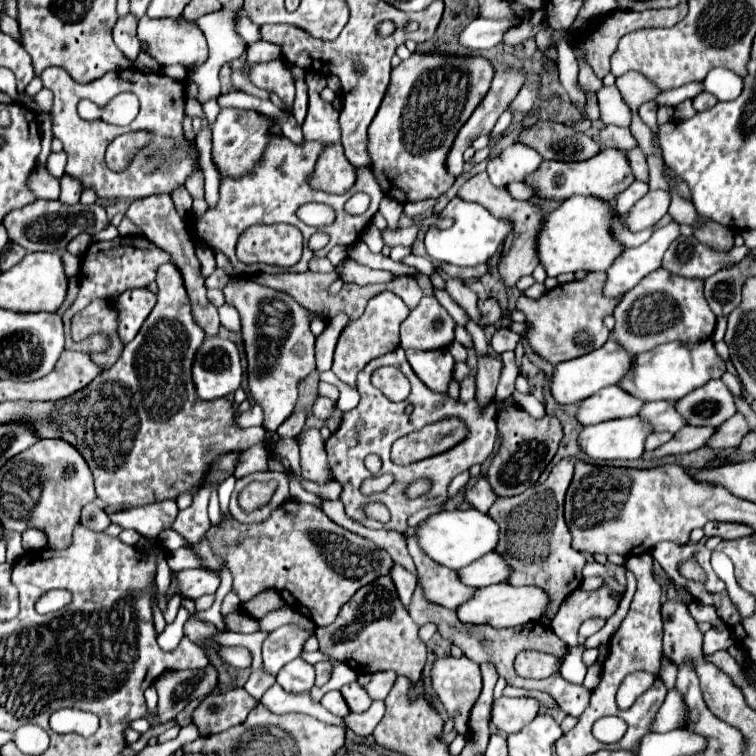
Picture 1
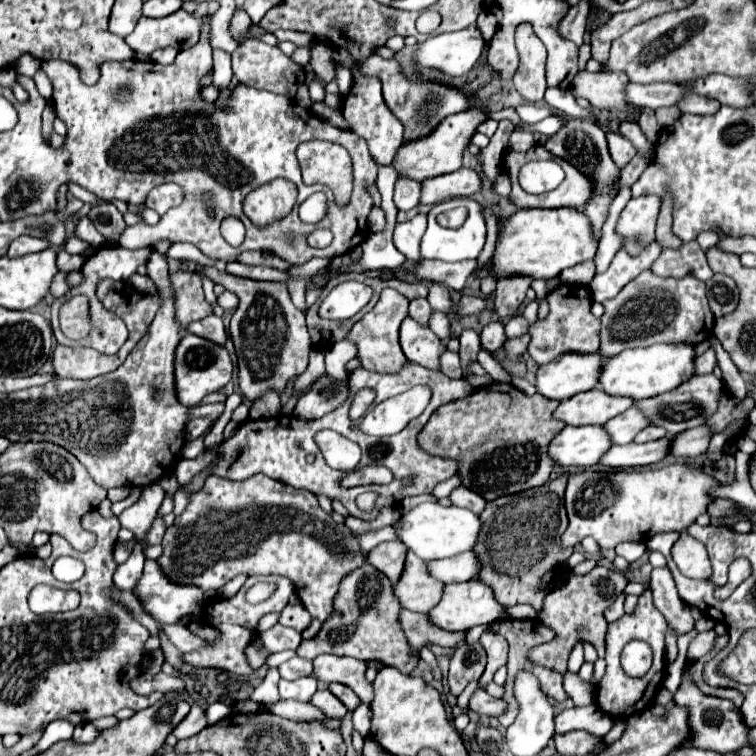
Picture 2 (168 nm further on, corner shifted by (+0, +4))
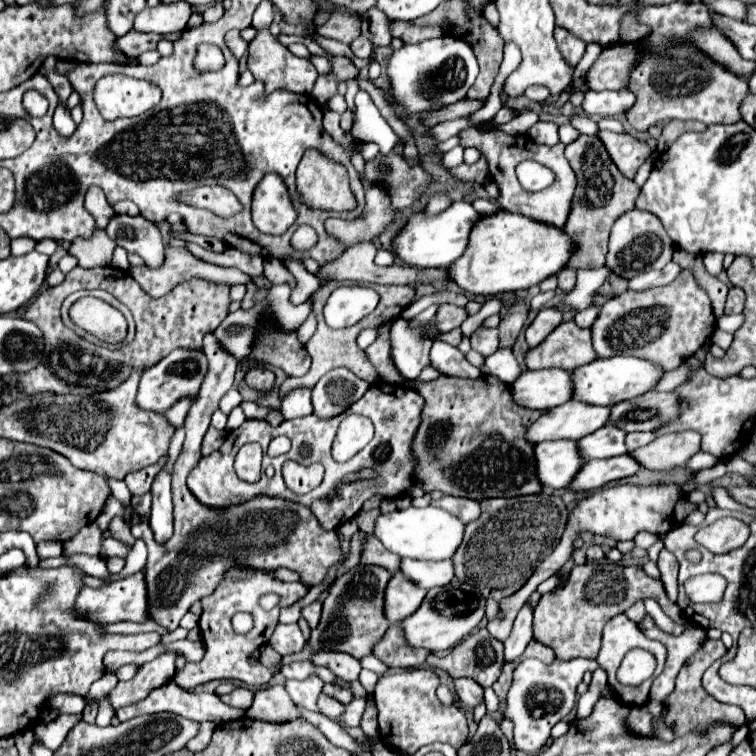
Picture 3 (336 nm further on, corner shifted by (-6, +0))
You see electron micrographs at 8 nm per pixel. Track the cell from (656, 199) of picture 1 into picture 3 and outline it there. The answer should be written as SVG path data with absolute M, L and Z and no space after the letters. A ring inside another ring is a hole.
M634 208L630 212L624 212L610 230L610 252L606 256L606 266L610 266L614 274L630 280L640 272L652 268L664 268L672 260L672 252L674 252L674 242L664 232L664 226L660 224L658 216L654 216L648 210Z

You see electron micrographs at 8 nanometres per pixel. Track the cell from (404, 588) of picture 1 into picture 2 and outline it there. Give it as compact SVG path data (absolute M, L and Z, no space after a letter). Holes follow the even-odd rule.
M394 540L382 542L366 554L366 562L378 568L380 572L384 572L390 578L390 582L398 580L398 576L402 574L404 560L406 560L406 548L404 544L394 542Z

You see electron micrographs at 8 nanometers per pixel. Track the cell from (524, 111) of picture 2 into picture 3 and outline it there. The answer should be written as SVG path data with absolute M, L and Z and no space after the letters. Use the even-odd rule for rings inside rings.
M574 114L574 116L570 118L570 124L572 124L578 132L582 132L582 134L596 134L596 132L598 132L596 122L594 122L592 118L586 118L586 116Z

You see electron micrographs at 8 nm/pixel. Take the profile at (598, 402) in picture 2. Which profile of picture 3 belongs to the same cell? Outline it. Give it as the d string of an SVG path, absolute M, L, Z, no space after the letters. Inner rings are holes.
M568 400L568 404L550 408L532 428L528 428L528 440L534 444L544 440L572 438L580 440L598 428L606 426L610 418L608 406L592 406L580 400Z

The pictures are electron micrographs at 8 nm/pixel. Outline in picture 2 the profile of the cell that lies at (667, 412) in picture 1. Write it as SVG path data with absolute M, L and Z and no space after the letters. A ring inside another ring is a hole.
M632 406L626 412L610 418L604 426L606 426L606 432L610 434L612 444L628 444L648 424L650 422L644 418L644 414Z

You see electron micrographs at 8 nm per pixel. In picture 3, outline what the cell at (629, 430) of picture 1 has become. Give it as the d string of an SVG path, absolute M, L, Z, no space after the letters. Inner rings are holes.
M550 440L536 444L538 476L548 488L568 486L582 466L584 458L576 440Z

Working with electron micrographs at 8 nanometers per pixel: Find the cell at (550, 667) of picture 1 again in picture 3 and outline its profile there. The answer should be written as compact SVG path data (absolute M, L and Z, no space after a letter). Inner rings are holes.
M586 562L582 566L574 566L564 586L540 598L534 610L534 638L554 648L556 658L560 660L572 660L572 658L596 660L600 652L604 624L614 616L622 614L636 600L644 598L656 598L662 610L677 624L684 625L687 622L679 606L666 598L662 582L652 580L642 568L608 564L608 562L602 564Z

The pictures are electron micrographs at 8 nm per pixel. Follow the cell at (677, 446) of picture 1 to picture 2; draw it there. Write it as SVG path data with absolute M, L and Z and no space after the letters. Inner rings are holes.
M670 436L656 442L646 442L646 444L630 442L626 446L612 446L606 452L606 456L602 456L600 464L608 468L650 466L660 462L664 456L668 456L668 444L670 444Z

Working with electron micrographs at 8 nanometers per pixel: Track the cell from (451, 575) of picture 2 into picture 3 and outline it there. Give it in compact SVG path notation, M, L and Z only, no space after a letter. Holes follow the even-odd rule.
M404 558L400 570L404 572L404 576L408 576L412 582L420 584L426 590L436 588L436 586L446 586L446 584L450 584L456 578L452 560L420 562L420 560Z

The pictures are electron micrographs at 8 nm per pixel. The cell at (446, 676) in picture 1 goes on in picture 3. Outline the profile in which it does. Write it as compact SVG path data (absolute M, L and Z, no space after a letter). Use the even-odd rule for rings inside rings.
M480 628L440 660L440 668L444 668L452 678L472 678L486 688L498 680L504 666L504 652L502 644L492 640L486 628Z

